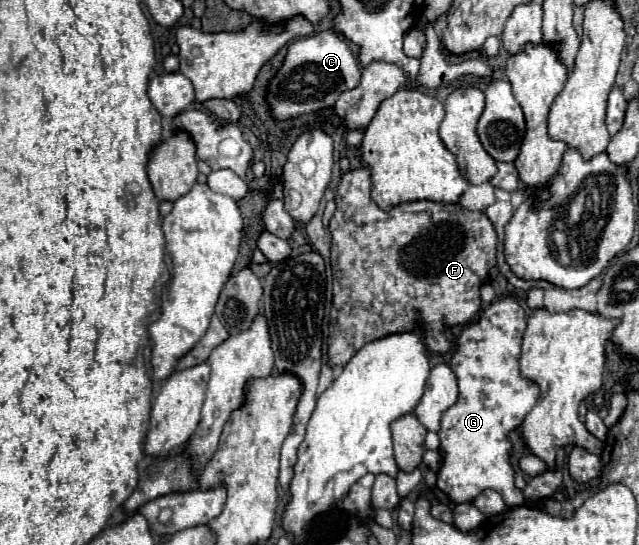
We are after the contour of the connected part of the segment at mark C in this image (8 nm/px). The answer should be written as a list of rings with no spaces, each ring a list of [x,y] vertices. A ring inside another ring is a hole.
[[[328,29],[298,39],[288,47],[288,53],[278,73],[268,81],[266,103],[270,107],[270,115],[276,121],[288,121],[306,113],[330,109],[340,97],[340,93],[354,89],[360,83],[360,75],[362,75],[360,63],[356,55],[350,51],[346,39],[338,31]],[[290,75],[292,75],[292,89],[290,89]]]

